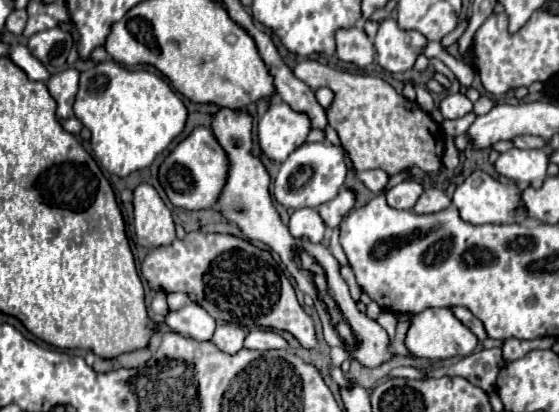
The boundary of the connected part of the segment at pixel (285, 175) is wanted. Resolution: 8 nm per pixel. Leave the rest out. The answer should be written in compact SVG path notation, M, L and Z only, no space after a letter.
M308 142L296 148L280 166L280 172L274 180L274 198L292 210L298 208L320 208L322 204L336 198L340 186L344 184L348 174L346 152L342 146L330 142Z

